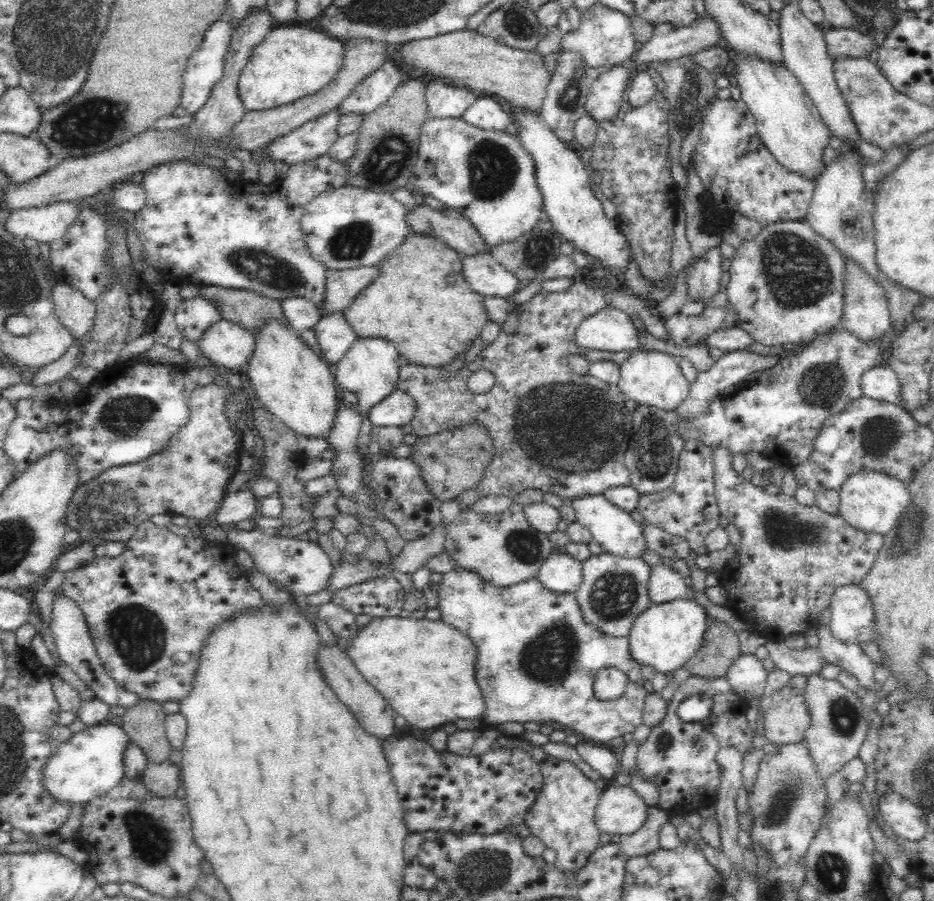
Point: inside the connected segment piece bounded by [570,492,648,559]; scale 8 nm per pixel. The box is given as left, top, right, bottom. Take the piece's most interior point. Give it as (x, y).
(615, 531)

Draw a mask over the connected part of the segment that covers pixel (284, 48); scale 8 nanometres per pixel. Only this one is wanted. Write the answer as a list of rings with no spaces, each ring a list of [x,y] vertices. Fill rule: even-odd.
[[[298,24],[274,28],[266,39],[254,48],[249,62],[241,68],[240,78],[238,78],[238,97],[247,112],[265,111],[293,103],[302,97],[315,94],[326,87],[330,80],[334,80],[334,76],[343,66],[344,54],[344,42],[322,31],[315,32],[309,28],[301,28]]]

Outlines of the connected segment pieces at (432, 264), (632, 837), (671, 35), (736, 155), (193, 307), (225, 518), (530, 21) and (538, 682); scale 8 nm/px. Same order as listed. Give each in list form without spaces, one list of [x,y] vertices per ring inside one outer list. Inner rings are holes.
[[[420,202],[405,214],[410,232],[390,254],[377,262],[379,273],[362,290],[354,301],[341,311],[347,323],[364,338],[386,338],[394,343],[399,356],[411,363],[427,367],[450,364],[456,354],[471,345],[488,320],[484,296],[472,291],[461,273],[461,256],[486,251],[486,245],[471,222],[456,209],[434,209]]]
[[[649,806],[648,818],[644,826],[629,835],[621,835],[620,848],[628,856],[640,856],[654,852],[659,847],[659,832],[662,825],[669,820],[666,811]]]
[[[708,16],[707,20],[698,18],[691,26],[674,27],[669,24],[660,24],[654,27],[652,38],[645,44],[638,45],[637,51],[632,58],[628,58],[623,64],[614,64],[614,67],[625,67],[633,73],[641,69],[647,69],[648,65],[656,65],[660,62],[675,60],[684,56],[690,56],[700,52],[700,50],[718,47],[725,42],[720,33],[720,28],[716,25],[714,18]]]
[[[716,99],[706,111],[700,122],[702,129],[693,154],[696,159],[695,170],[701,178],[705,194],[710,198],[710,204],[704,206],[705,214],[699,220],[700,228],[705,234],[717,232],[719,221],[728,222],[734,210],[754,218],[762,227],[778,221],[805,218],[815,189],[814,177],[806,177],[802,173],[789,171],[776,160],[757,135],[755,118],[749,113],[748,107],[742,103],[742,100],[735,102],[733,99]]]
[[[200,297],[182,299],[174,309],[173,321],[184,340],[195,342],[209,324],[220,320],[219,312]]]
[[[246,487],[226,496],[216,512],[216,524],[232,528],[246,519],[254,519],[255,496]]]
[[[508,2],[492,10],[477,32],[511,48],[533,51],[540,42],[538,24],[528,6]]]
[[[460,567],[454,568],[451,572],[446,572],[446,574],[443,575],[443,580],[437,592],[439,594],[439,603],[437,606],[441,612],[441,620],[466,635],[466,637],[472,641],[472,645],[478,649],[477,660],[474,661],[473,673],[474,680],[476,680],[476,684],[478,685],[485,704],[485,709],[481,716],[483,722],[499,725],[504,724],[504,722],[522,722],[523,724],[524,722],[539,723],[540,720],[554,720],[554,722],[558,722],[562,728],[571,729],[572,731],[574,730],[574,732],[584,734],[586,738],[590,738],[590,741],[596,740],[596,742],[608,742],[613,738],[618,738],[618,736],[622,737],[624,734],[633,734],[638,726],[642,726],[644,704],[648,692],[644,689],[643,684],[645,680],[642,678],[642,673],[640,672],[641,665],[630,656],[627,638],[608,636],[598,628],[595,628],[594,625],[587,623],[586,620],[584,620],[584,615],[582,615],[582,609],[578,604],[577,598],[573,593],[562,594],[554,592],[542,585],[536,577],[512,586],[496,586],[483,580],[482,576]],[[607,666],[616,666],[618,670],[624,672],[628,677],[628,682],[624,694],[617,700],[600,701],[592,695],[592,682],[594,675],[600,668],[606,668]]]

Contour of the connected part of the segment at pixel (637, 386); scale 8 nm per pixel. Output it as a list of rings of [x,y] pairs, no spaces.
[[[636,350],[619,364],[620,378],[617,382],[621,394],[636,402],[671,411],[682,404],[689,395],[690,383],[680,369],[679,358],[660,351]]]

